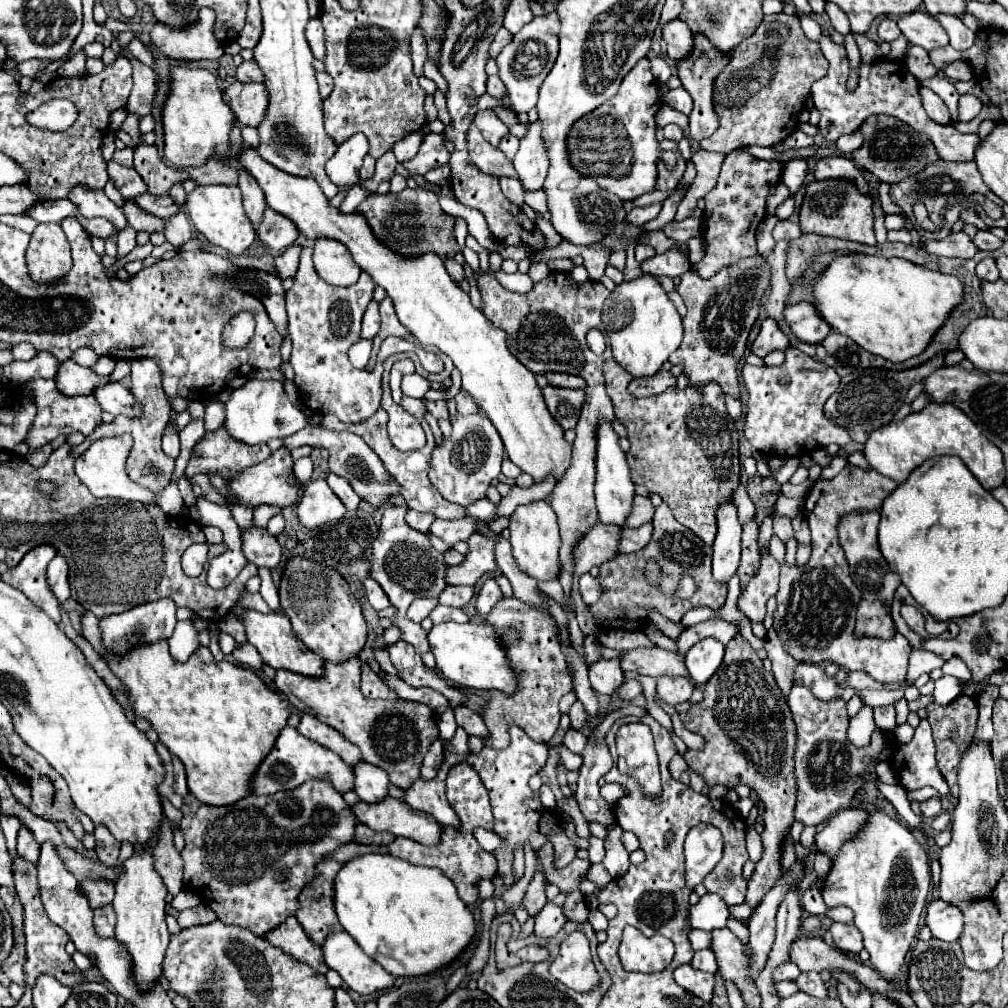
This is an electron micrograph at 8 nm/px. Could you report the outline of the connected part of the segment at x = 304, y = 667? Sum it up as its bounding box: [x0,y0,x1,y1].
[242,609,322,677]

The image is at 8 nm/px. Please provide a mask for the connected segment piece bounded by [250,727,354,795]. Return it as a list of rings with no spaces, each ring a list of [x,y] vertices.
[[[284,727],[272,751],[264,757],[264,761],[260,761],[256,773],[252,775],[250,791],[252,795],[272,795],[282,789],[294,789],[308,779],[328,779],[340,793],[354,787],[354,775],[350,765],[346,765],[336,753],[330,753],[330,749],[322,749],[322,745],[306,741],[306,737],[302,737],[296,729]]]

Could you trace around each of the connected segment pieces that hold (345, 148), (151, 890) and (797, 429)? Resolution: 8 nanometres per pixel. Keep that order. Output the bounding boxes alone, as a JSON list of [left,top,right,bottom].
[[326,133,368,189],[112,847,170,989],[742,347,850,457]]

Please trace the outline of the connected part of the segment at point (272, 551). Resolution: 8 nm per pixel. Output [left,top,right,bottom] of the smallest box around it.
[242,529,282,569]

